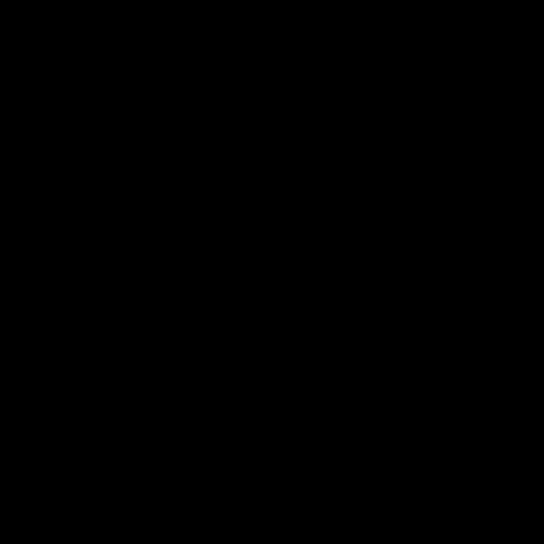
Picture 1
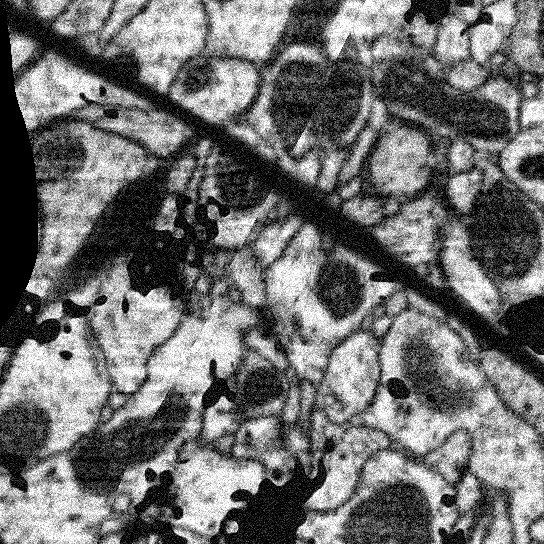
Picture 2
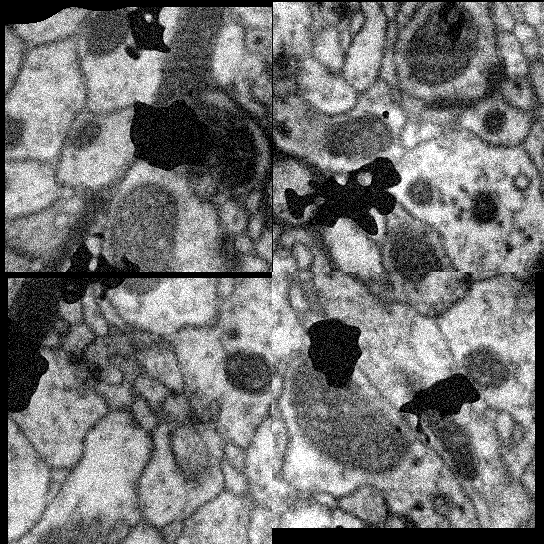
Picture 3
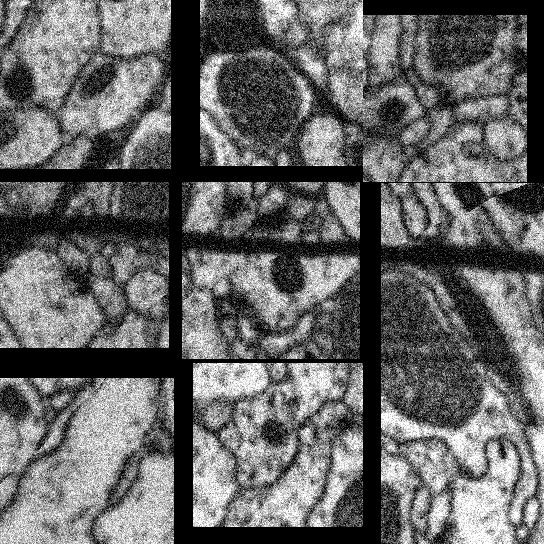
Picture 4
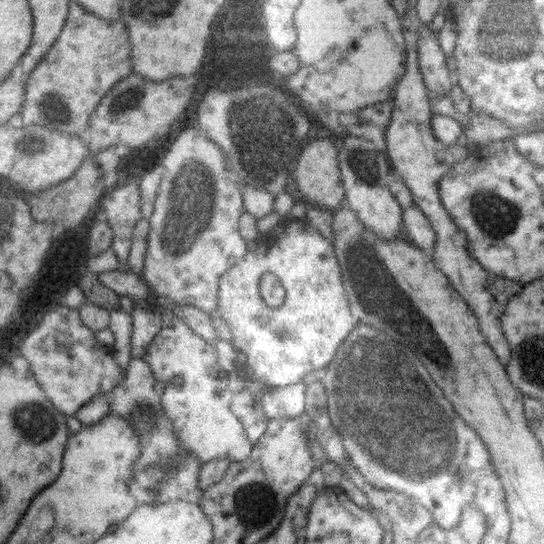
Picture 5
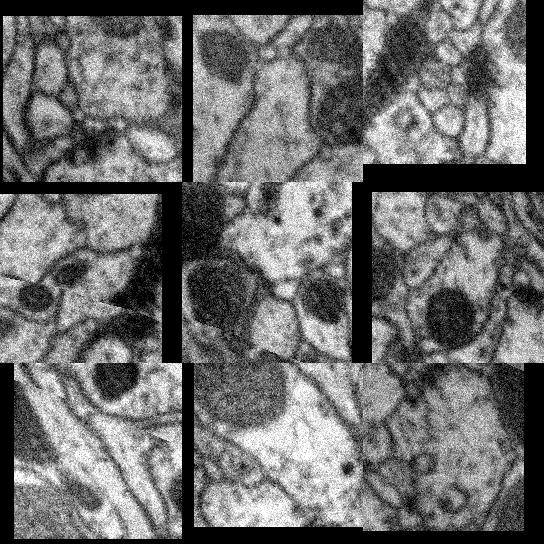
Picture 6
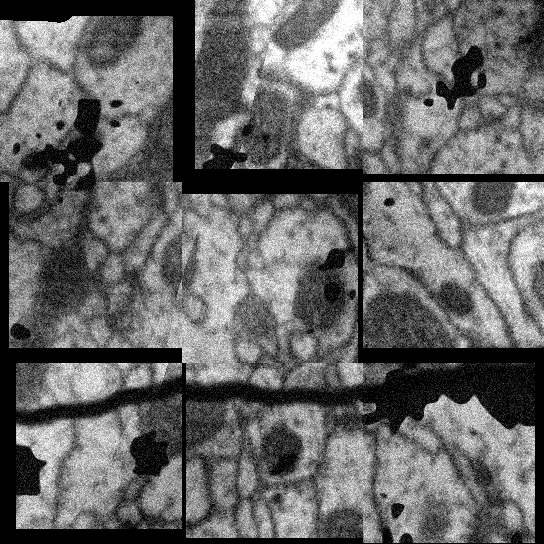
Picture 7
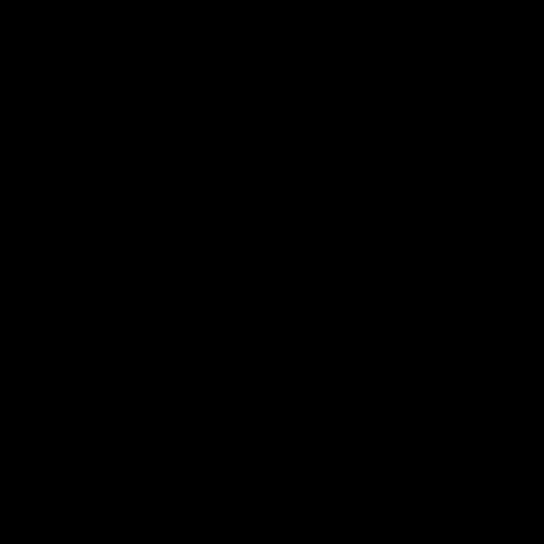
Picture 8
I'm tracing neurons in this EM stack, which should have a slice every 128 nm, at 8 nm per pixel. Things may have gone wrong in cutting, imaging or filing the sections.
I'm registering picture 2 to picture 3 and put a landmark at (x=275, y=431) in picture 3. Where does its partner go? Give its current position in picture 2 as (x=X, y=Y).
(x=363, y=381)

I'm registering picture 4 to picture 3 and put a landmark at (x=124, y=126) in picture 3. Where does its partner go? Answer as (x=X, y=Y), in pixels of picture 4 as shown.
(x=144, y=65)

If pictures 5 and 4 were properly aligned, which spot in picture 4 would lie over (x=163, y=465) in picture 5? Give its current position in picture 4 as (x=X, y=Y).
(x=163, y=430)

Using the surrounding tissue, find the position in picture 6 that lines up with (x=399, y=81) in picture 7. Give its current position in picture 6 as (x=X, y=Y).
(x=9, y=110)

